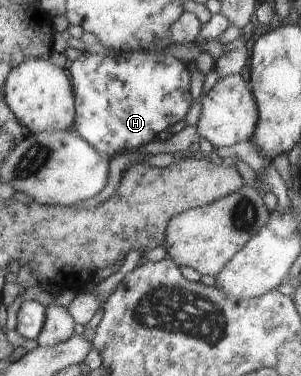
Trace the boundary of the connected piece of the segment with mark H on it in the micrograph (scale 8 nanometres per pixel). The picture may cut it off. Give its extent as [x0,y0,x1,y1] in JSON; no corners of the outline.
[70,51,192,159]

